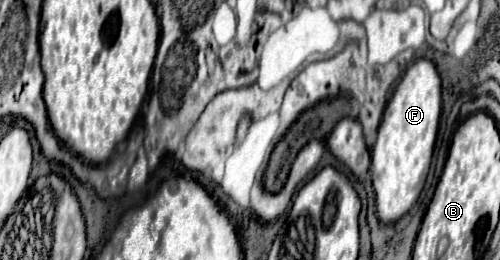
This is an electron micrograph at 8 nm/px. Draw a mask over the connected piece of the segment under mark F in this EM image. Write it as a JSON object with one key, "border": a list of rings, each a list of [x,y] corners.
{"border":[[[416,59],[402,73],[384,109],[378,137],[370,149],[370,175],[376,191],[376,213],[384,223],[394,223],[404,217],[424,187],[434,151],[440,109],[440,75],[432,61]]]}

